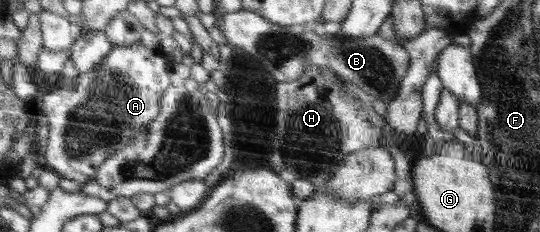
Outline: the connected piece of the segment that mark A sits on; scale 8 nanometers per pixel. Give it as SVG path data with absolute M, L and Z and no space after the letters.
M141 42L127 46L113 45L106 58L94 66L93 72L77 76L71 90L62 82L52 93L45 94L40 104L49 123L49 138L45 154L41 157L44 166L60 177L79 183L91 182L96 170L115 150L121 151L129 139L147 131L151 121L159 115L159 100L171 85L169 63L166 54L147 49Z

